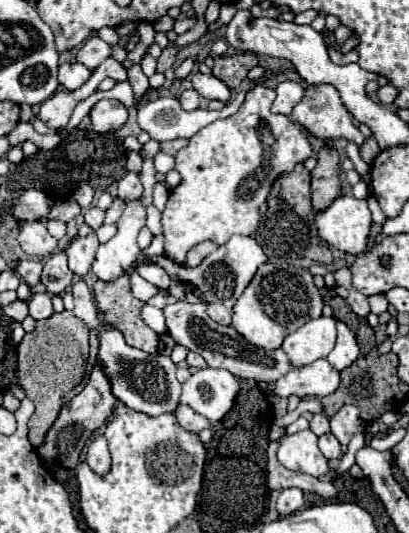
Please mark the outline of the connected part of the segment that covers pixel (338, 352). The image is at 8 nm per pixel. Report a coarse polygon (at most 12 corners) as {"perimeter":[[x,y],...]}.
{"perimeter":[[338,321],[338,341],[326,359],[334,369],[358,359],[354,333]]}

